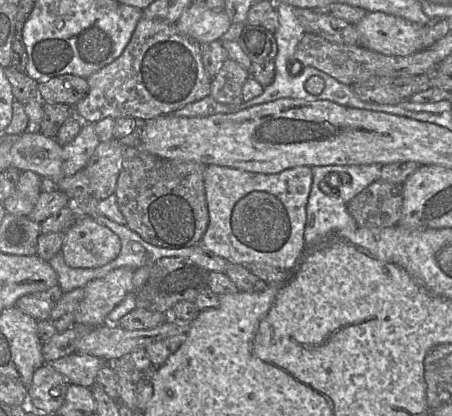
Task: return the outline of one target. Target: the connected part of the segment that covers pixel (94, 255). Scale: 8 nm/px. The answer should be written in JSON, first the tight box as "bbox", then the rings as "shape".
{"bbox":[61,215,121,269],"shape":[[[83,215],[65,231],[61,252],[68,266],[88,269],[110,263],[120,250],[121,241],[113,231]]]}

